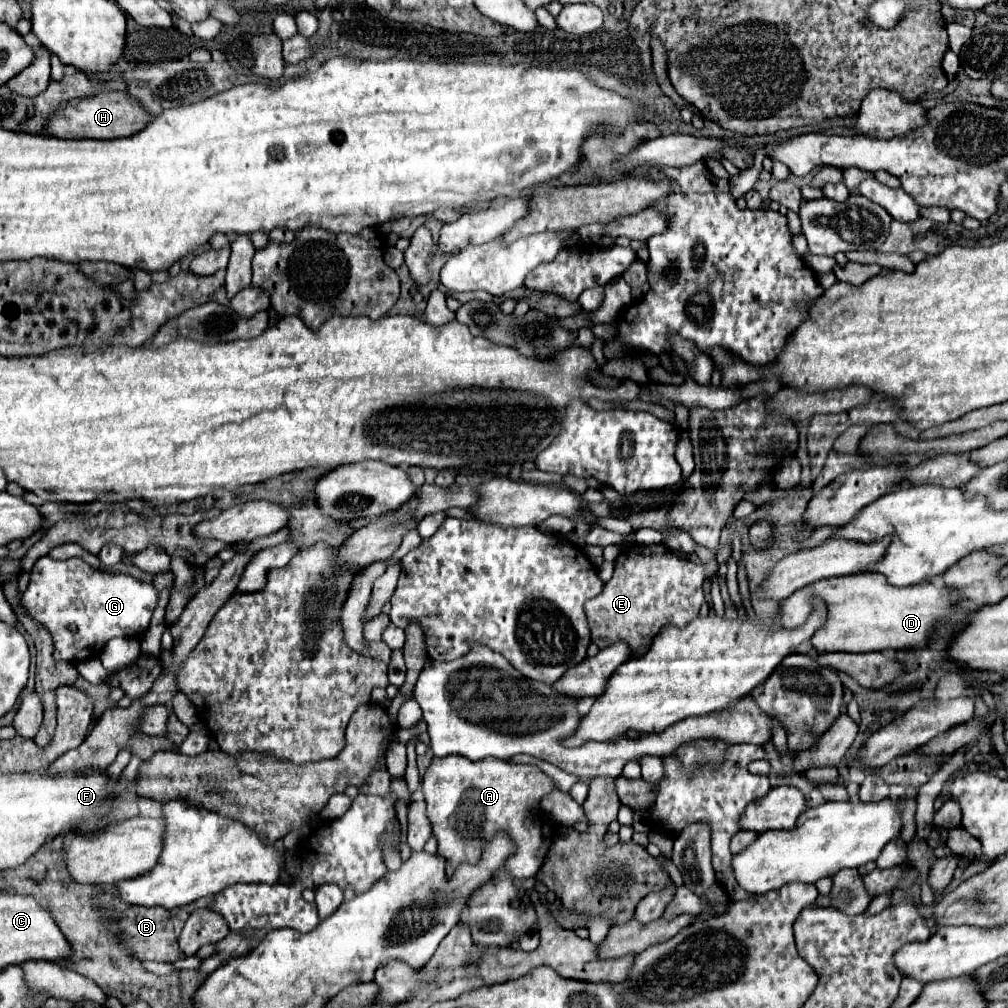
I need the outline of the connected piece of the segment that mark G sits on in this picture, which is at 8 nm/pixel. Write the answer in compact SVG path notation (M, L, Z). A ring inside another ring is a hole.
M41 557L31 569L31 581L23 593L23 601L31 601L31 615L51 631L55 659L79 661L87 655L89 659L97 659L105 643L113 637L141 637L159 605L159 589L127 573L93 569L81 557L65 561ZM69 625L77 625L75 635L69 633Z

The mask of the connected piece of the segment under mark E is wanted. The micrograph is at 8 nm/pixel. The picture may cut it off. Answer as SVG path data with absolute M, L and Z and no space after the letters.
M633 545L625 549L615 561L615 573L609 583L605 583L595 599L585 603L591 641L597 643L599 649L615 641L625 641L633 649L633 657L645 655L665 625L673 623L683 627L699 613L703 605L701 585L713 577L717 569L717 561L687 563L665 545Z

